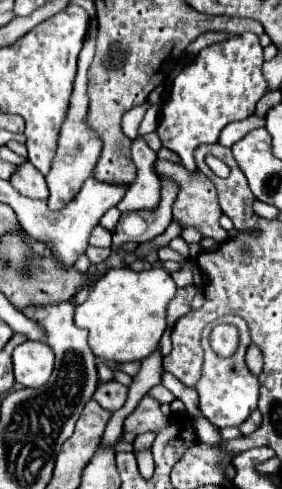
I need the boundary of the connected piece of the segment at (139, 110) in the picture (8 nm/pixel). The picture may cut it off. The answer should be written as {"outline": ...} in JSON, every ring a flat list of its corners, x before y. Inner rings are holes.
{"outline":[[147,100,146,103,133,107,133,111,125,113,125,117,123,117,123,131,125,131,125,135,129,135,131,140,137,137,139,125,149,107,150,103]]}

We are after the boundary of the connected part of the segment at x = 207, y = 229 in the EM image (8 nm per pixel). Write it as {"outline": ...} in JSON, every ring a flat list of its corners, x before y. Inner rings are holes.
{"outline":[[155,161,155,173,159,177,165,177,165,179,171,179,175,183,179,183,179,195,175,199,175,205,173,205,173,213,175,213,175,219,181,223,181,229,185,227,195,227,199,233,203,233,205,237,213,237,217,239,219,243,225,241,229,235,227,231,219,225,219,217,223,215,221,213,221,207,217,203,217,191,215,191,215,185,207,179,207,175,203,175,201,171,187,171,185,167,177,165,177,163,171,163,171,161]]}

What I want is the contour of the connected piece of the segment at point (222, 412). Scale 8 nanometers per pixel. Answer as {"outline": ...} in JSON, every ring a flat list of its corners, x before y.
{"outline":[[227,315,227,317,221,317,217,323,231,323,231,325,235,325,239,329,239,347,231,357,223,359,211,349,209,335,207,335,207,331,203,331,203,341,201,343,203,343,203,349,205,349,205,371,203,371,203,375,201,375,199,383,197,383,199,409,219,429,235,427,235,425,239,427,257,409,257,399,259,399,257,377,251,375,251,371,245,365,245,349,249,347,251,337,249,337,247,323,241,317]]}

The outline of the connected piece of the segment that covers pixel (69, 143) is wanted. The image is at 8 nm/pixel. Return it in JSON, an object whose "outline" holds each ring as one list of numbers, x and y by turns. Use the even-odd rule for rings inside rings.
{"outline":[[87,37,85,43,83,43,83,49,79,53,79,71,77,71,77,79,75,79,75,85,73,85,73,95,71,95,71,103,69,103,69,115,67,115,63,127,61,127,59,147,57,147,57,155,53,159,53,167,51,167,49,175,45,177,47,185,49,185,47,205,53,211,63,209,79,193,79,187,83,187,85,179,91,177,91,173,95,169,95,163,97,163,97,157,101,153,101,139,89,127,85,127,87,69,89,69,91,61,93,61,93,55,95,55,95,37]]}

